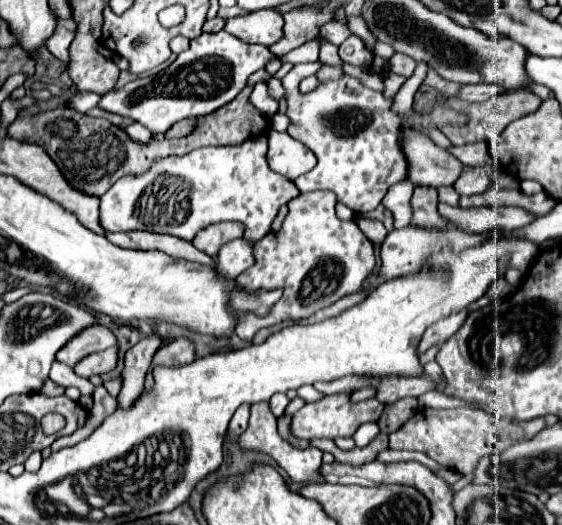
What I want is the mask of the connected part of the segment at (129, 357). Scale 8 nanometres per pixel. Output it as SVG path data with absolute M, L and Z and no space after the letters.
M149 334L139 340L131 350L125 354L125 368L123 368L123 388L117 396L119 408L129 408L139 394L143 392L143 380L151 366L151 358L161 346L159 334Z

